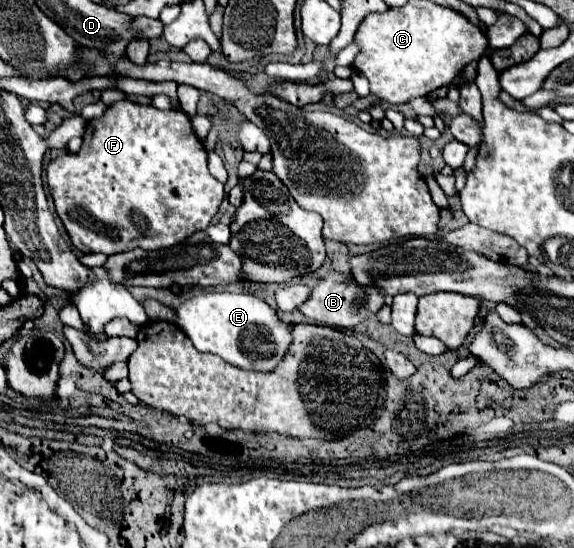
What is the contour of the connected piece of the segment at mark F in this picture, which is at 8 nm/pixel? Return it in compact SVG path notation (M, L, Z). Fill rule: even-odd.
M129 99L107 107L99 119L87 123L79 153L61 153L49 163L47 185L73 247L81 253L105 255L123 253L135 247L155 251L177 245L209 227L225 195L223 185L207 171L207 151L193 133L191 119L179 109L159 111Z

